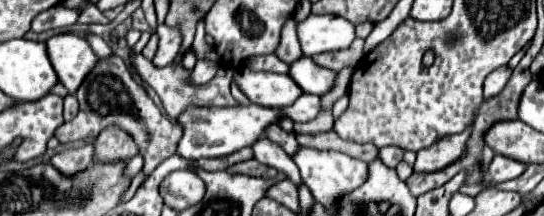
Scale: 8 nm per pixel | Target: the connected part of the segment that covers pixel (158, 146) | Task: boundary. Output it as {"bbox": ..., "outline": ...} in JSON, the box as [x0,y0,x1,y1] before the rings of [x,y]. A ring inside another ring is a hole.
{"bbox":[55,56,181,174],"outline":[[[119,56],[111,58],[101,58],[91,74],[83,80],[83,86],[75,92],[75,98],[79,100],[79,114],[59,126],[55,130],[55,138],[59,142],[73,142],[73,140],[83,140],[83,138],[95,138],[99,132],[111,124],[117,124],[119,128],[127,130],[133,140],[139,146],[139,152],[145,158],[143,172],[151,174],[165,158],[173,156],[177,150],[177,142],[181,138],[181,126],[169,122],[165,118],[163,110],[147,96],[147,92],[131,78],[125,62]]]}

